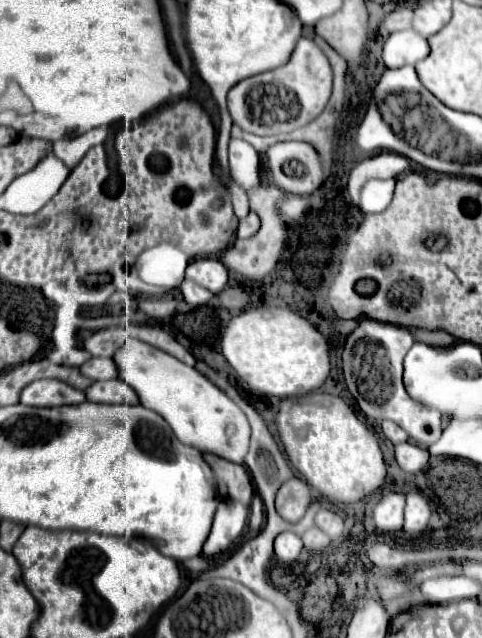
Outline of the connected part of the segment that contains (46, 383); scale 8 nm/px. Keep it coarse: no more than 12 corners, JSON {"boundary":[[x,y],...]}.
{"boundary":[[37,379],[21,393],[29,407],[87,401],[83,391],[59,379]]}

